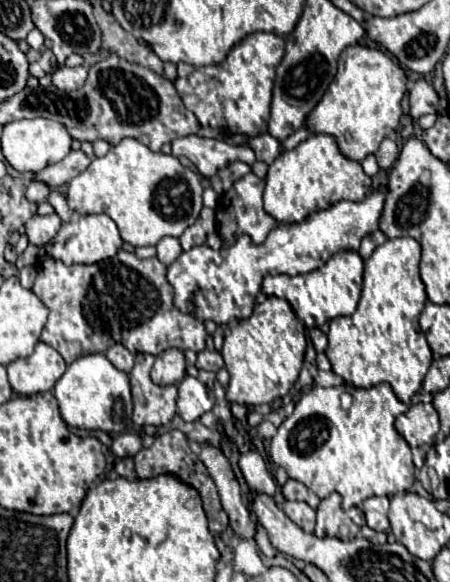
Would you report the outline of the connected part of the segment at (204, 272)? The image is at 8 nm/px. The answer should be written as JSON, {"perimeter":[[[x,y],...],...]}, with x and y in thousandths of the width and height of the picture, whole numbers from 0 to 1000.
{"perimeter":[[[833,325],[807,345],[753,345],[731,359],[691,366],[669,383],[616,387],[580,421],[540,404],[509,428],[478,431],[442,421],[407,431],[371,466],[371,479],[389,497],[389,524],[407,538],[424,538],[451,552],[469,548],[482,558],[549,548],[589,473],[687,469],[718,459],[753,431],[793,431],[802,411],[842,393],[856,335],[860,325]]]}

